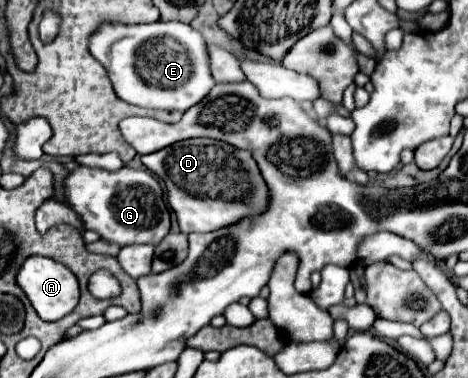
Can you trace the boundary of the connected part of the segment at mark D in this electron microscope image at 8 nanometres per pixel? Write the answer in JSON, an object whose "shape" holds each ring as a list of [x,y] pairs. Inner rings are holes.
{"shape":[[[178,141],[150,155],[142,155],[142,163],[164,181],[168,203],[176,213],[182,233],[208,233],[220,227],[228,227],[242,217],[256,215],[268,209],[268,189],[252,155],[248,151],[234,149],[232,145],[226,145],[222,141]]]}

